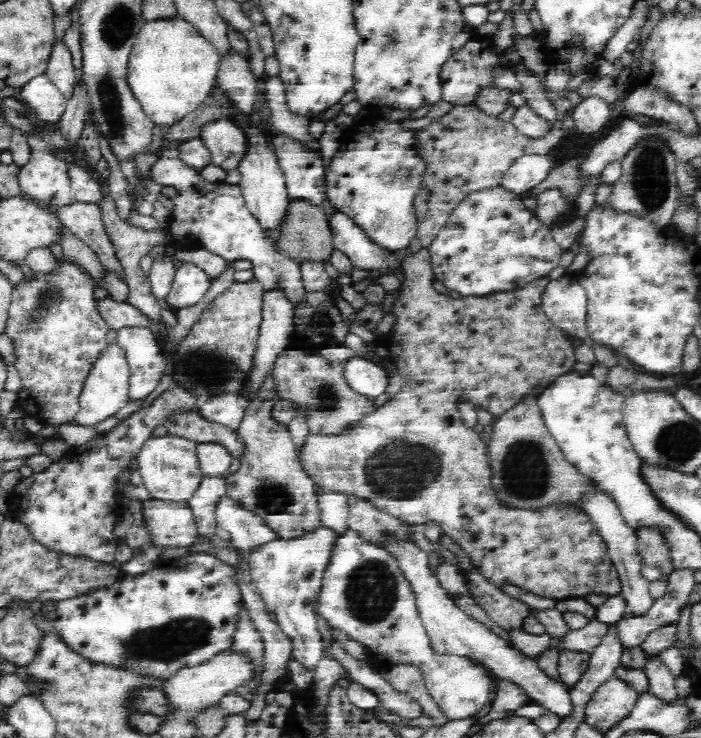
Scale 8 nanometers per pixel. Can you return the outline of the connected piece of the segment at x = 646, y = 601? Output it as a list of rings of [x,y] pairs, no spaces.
[[[594,488],[592,494],[588,494],[583,500],[584,513],[596,525],[599,535],[607,546],[608,556],[611,558],[613,565],[616,567],[620,584],[622,598],[626,601],[627,606],[635,612],[635,616],[642,616],[646,610],[652,606],[655,601],[649,591],[649,582],[642,576],[642,557],[638,554],[638,539],[635,532],[624,523],[624,519],[612,503],[612,499],[602,491]]]

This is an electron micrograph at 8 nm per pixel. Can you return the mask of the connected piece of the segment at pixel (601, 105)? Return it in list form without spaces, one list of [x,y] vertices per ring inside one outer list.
[[[586,96],[574,107],[572,118],[579,133],[590,135],[606,127],[612,114],[609,102],[598,96]]]

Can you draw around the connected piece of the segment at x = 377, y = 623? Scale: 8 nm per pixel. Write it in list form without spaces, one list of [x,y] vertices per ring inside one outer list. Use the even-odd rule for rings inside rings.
[[[349,528],[340,536],[333,548],[332,556],[323,574],[317,607],[319,614],[332,629],[342,630],[351,637],[351,640],[360,642],[381,666],[396,664],[417,666],[422,671],[425,687],[432,700],[438,704],[450,722],[472,719],[489,702],[491,684],[498,684],[498,678],[492,676],[492,673],[490,674],[469,657],[438,656],[432,653],[428,635],[416,610],[414,593],[400,570],[399,562],[390,553],[364,540],[357,532]]]

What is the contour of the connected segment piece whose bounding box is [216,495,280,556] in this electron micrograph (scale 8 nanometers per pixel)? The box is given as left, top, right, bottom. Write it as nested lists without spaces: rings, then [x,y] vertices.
[[[222,495],[216,505],[216,524],[219,531],[229,533],[230,548],[236,548],[244,556],[268,541],[280,539],[261,517],[241,508],[226,495]]]

